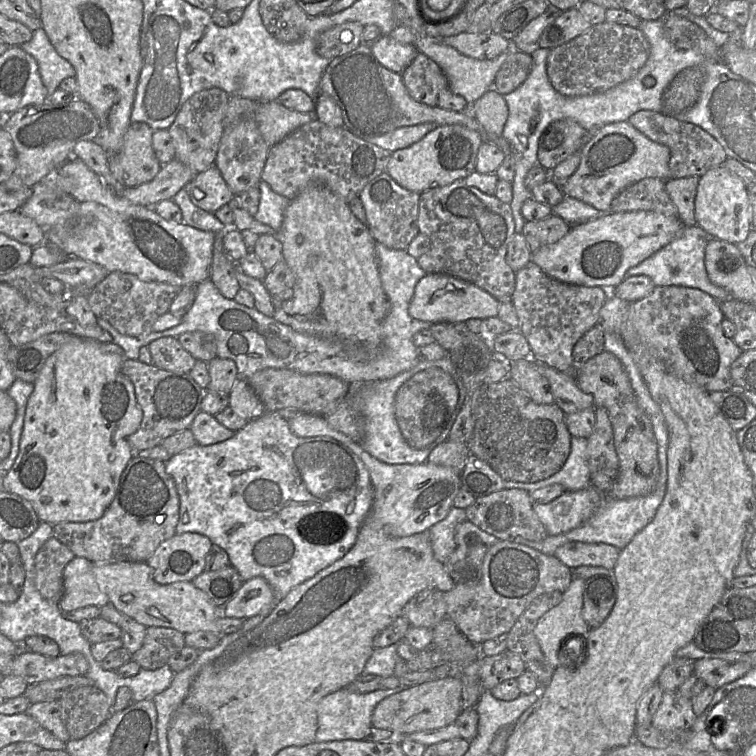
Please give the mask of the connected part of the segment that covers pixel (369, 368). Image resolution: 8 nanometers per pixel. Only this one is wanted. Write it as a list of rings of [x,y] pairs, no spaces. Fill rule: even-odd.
[[[375,242],[375,253],[382,287],[389,300],[390,308],[381,324],[381,343],[372,356],[369,356],[368,350],[357,350],[357,348],[350,343],[345,343],[344,341],[335,338],[322,338],[295,331],[291,327],[276,321],[273,317],[262,314],[254,307],[249,308],[237,303],[234,299],[227,299],[220,293],[210,279],[196,285],[196,295],[193,304],[182,316],[181,322],[172,328],[161,332],[152,331],[145,336],[131,337],[120,334],[103,319],[97,319],[97,324],[111,334],[112,342],[123,349],[126,358],[129,360],[138,359],[140,349],[148,346],[156,339],[169,336],[177,338],[184,332],[204,331],[213,334],[216,338],[216,357],[234,361],[237,366],[239,378],[242,379],[248,379],[254,373],[267,368],[288,369],[307,375],[328,374],[340,378],[347,383],[366,383],[390,379],[402,372],[412,369],[420,362],[419,348],[414,345],[413,336],[420,330],[430,329],[431,323],[412,318],[409,315],[408,309],[414,295],[416,284],[427,273],[419,266],[417,259],[408,254],[406,250],[390,249],[381,243]],[[234,335],[240,335],[246,339],[247,346],[244,353],[234,353],[229,349],[228,341]]]

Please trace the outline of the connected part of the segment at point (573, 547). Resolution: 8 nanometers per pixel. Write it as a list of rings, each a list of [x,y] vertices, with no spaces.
[[[572,541],[559,546],[554,551],[554,556],[571,569],[579,566],[599,566],[611,570],[620,551],[606,543]]]

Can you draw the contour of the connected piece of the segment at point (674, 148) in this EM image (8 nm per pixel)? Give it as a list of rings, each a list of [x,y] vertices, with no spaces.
[[[651,110],[638,111],[630,116],[627,121],[650,140],[670,149],[669,170],[671,179],[701,177],[709,170],[722,166],[728,158],[721,144],[695,124],[682,122],[662,112]]]

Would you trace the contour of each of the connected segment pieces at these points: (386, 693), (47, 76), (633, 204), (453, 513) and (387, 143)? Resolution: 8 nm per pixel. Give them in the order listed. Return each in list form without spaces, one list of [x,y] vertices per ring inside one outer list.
[[[400,685],[393,689],[378,689],[365,694],[356,693],[348,688],[344,688],[327,695],[319,702],[317,707],[318,730],[315,742],[364,740],[372,727],[372,714],[378,703],[405,688],[406,686]]]
[[[42,27],[33,31],[32,38],[21,44],[20,47],[38,64],[42,82],[47,89],[46,102],[62,80],[75,77],[75,68],[57,53]]]
[[[645,178],[629,186],[613,199],[608,213],[653,211],[666,216],[678,216],[665,184],[666,181],[660,178]]]
[[[452,506],[448,515],[429,529],[434,557],[445,563],[455,549],[455,529],[467,519],[466,510]]]
[[[421,123],[403,126],[386,134],[368,139],[369,143],[379,146],[391,153],[411,146],[437,127],[434,123]]]

